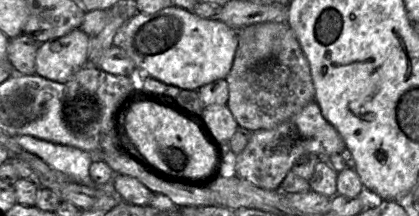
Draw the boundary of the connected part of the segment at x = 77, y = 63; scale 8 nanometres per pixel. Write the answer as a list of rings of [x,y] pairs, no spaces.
[[[80,28],[39,44],[35,74],[66,84],[87,63],[89,36]]]

